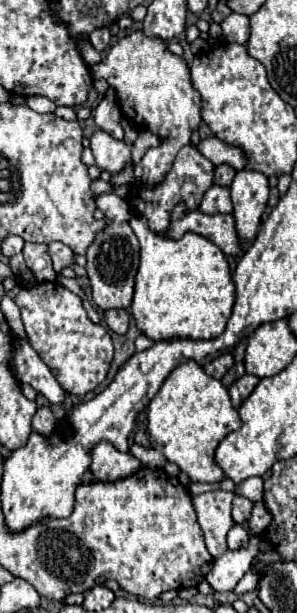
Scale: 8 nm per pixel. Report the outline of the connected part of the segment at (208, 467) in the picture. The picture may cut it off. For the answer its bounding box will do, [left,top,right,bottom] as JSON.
[148,361,240,483]

